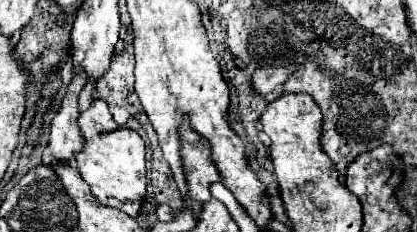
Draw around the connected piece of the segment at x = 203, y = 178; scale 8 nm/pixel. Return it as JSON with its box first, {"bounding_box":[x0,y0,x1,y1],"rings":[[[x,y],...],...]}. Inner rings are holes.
{"bounding_box":[181,124,221,202],"rings":[[[181,124],[181,136],[185,136],[185,176],[189,176],[189,196],[193,200],[209,202],[211,184],[221,181],[217,168],[209,160],[209,150],[197,132],[189,132],[189,124]]]}

